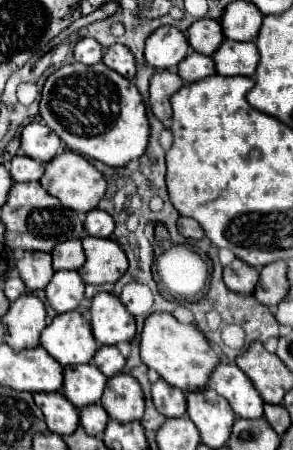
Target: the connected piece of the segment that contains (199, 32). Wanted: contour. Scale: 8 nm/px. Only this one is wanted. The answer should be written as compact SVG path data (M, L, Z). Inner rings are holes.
M202 18L202 20L196 20L188 32L186 32L188 40L190 40L190 46L200 52L200 54L208 54L212 56L218 46L222 44L224 36L222 36L222 28L220 28L220 22L216 20L210 20L210 18Z

